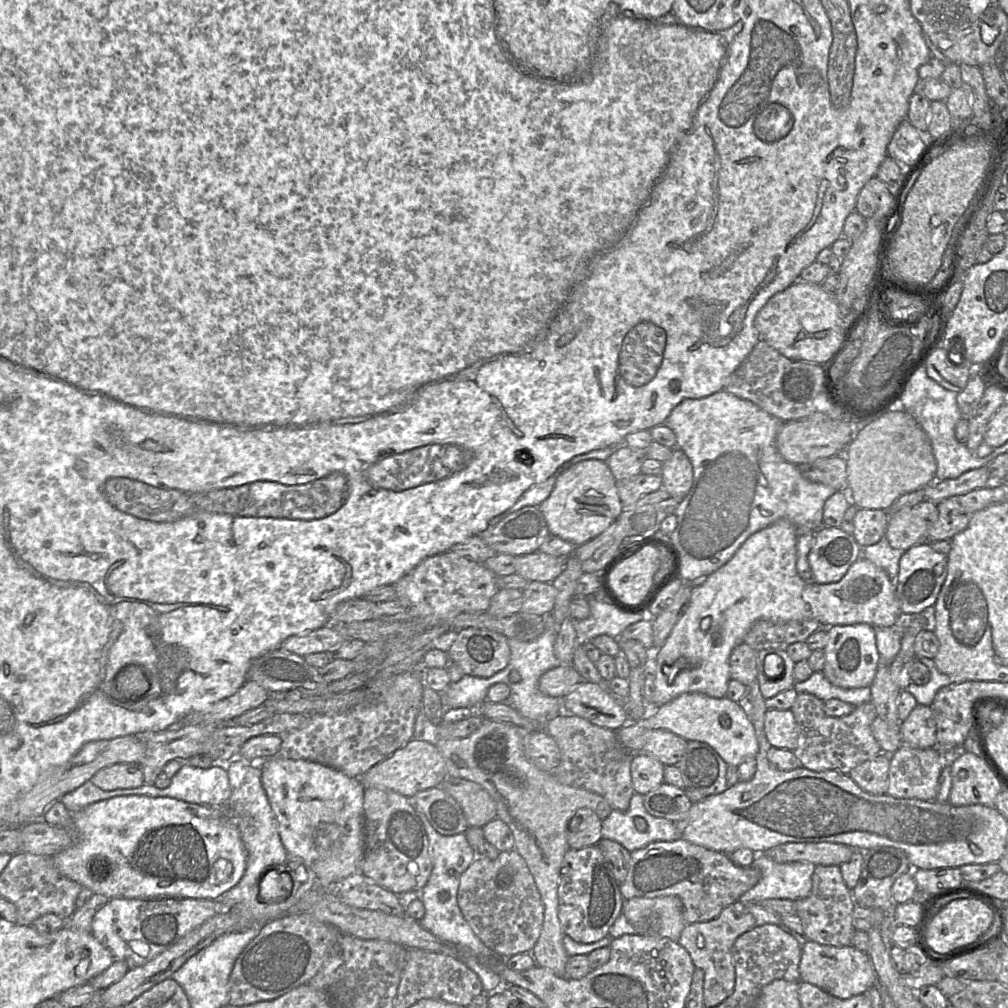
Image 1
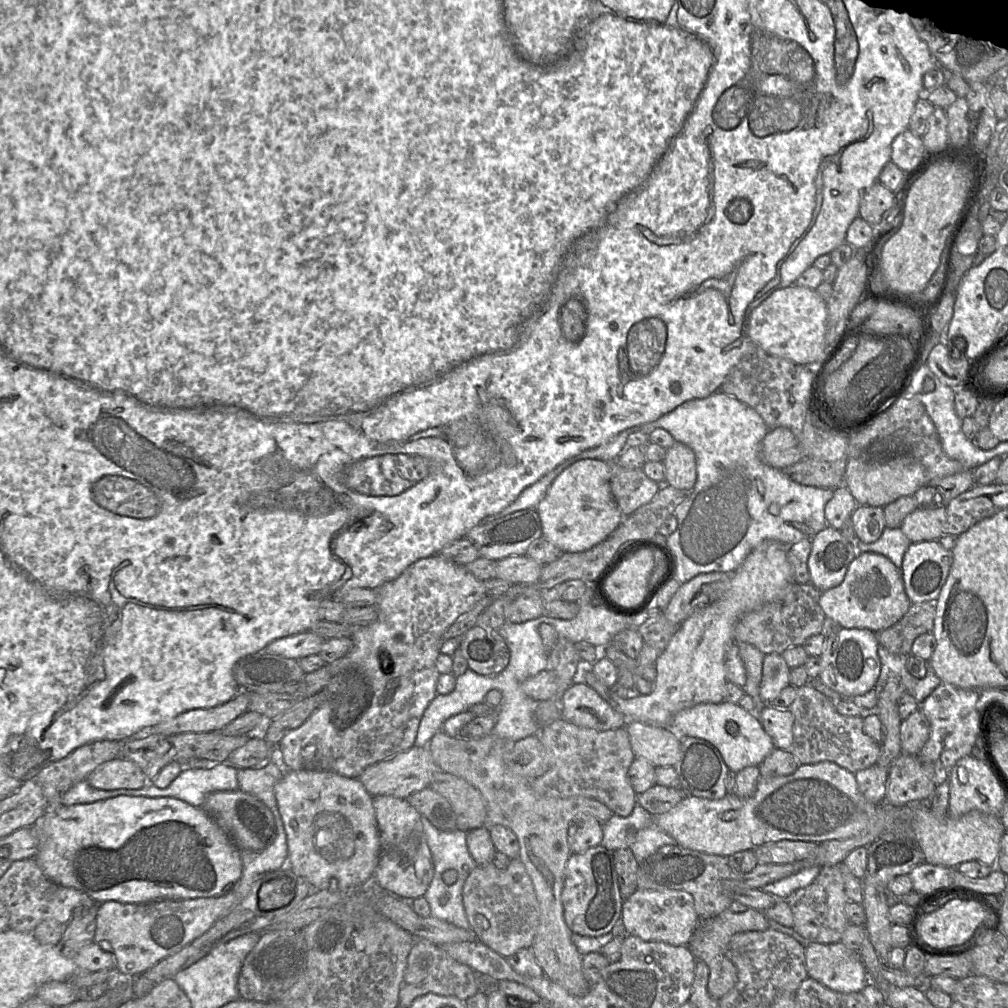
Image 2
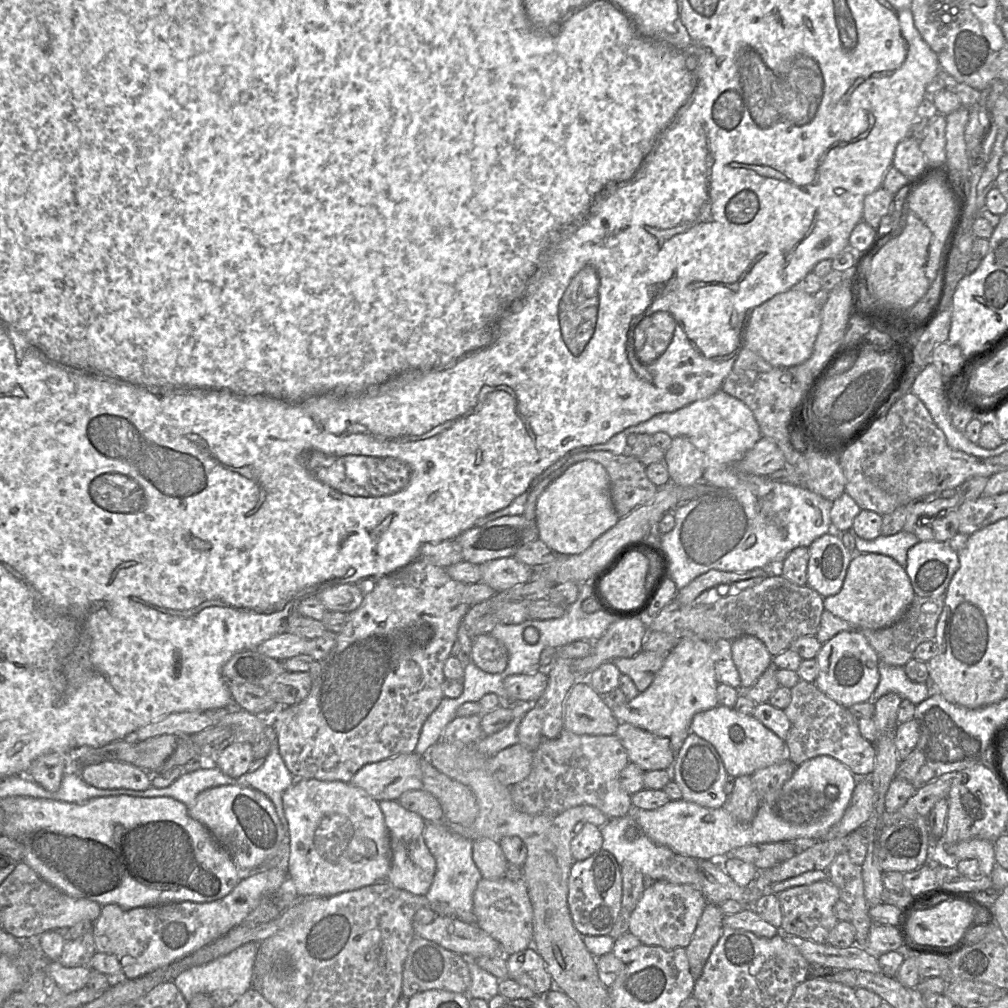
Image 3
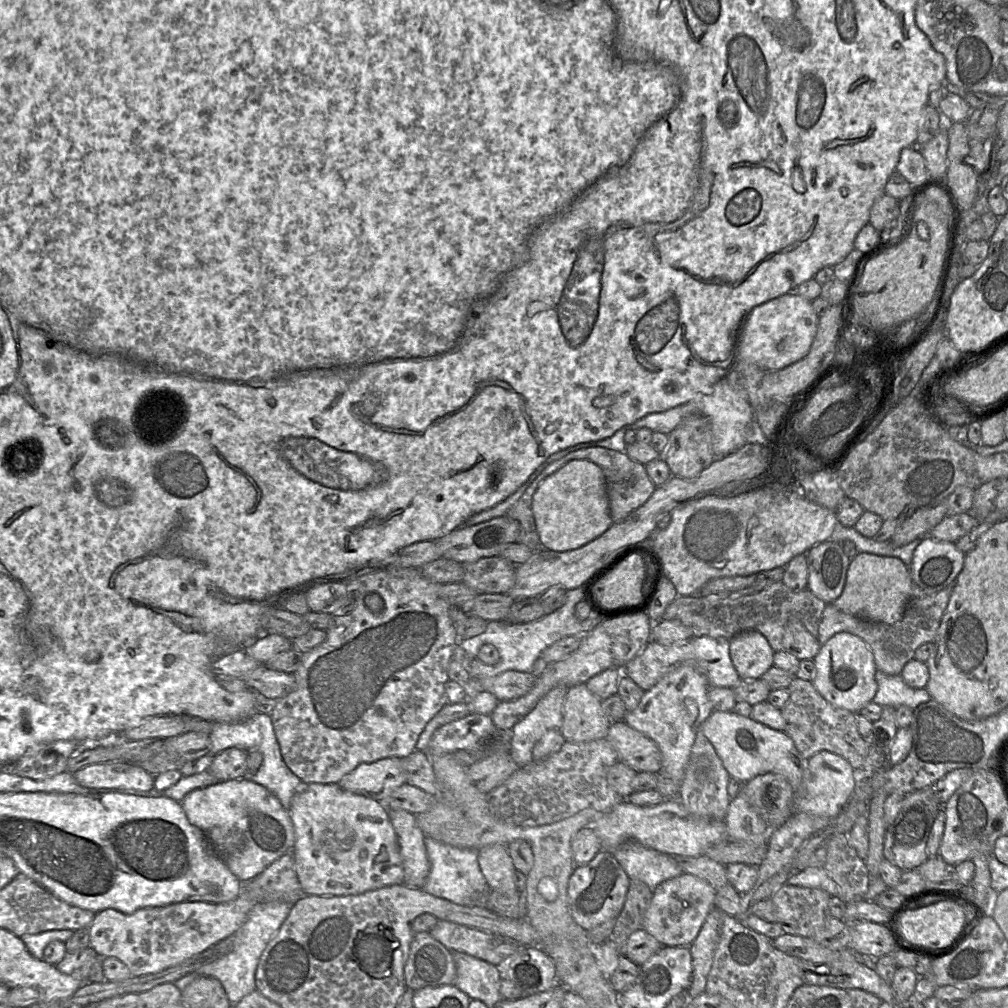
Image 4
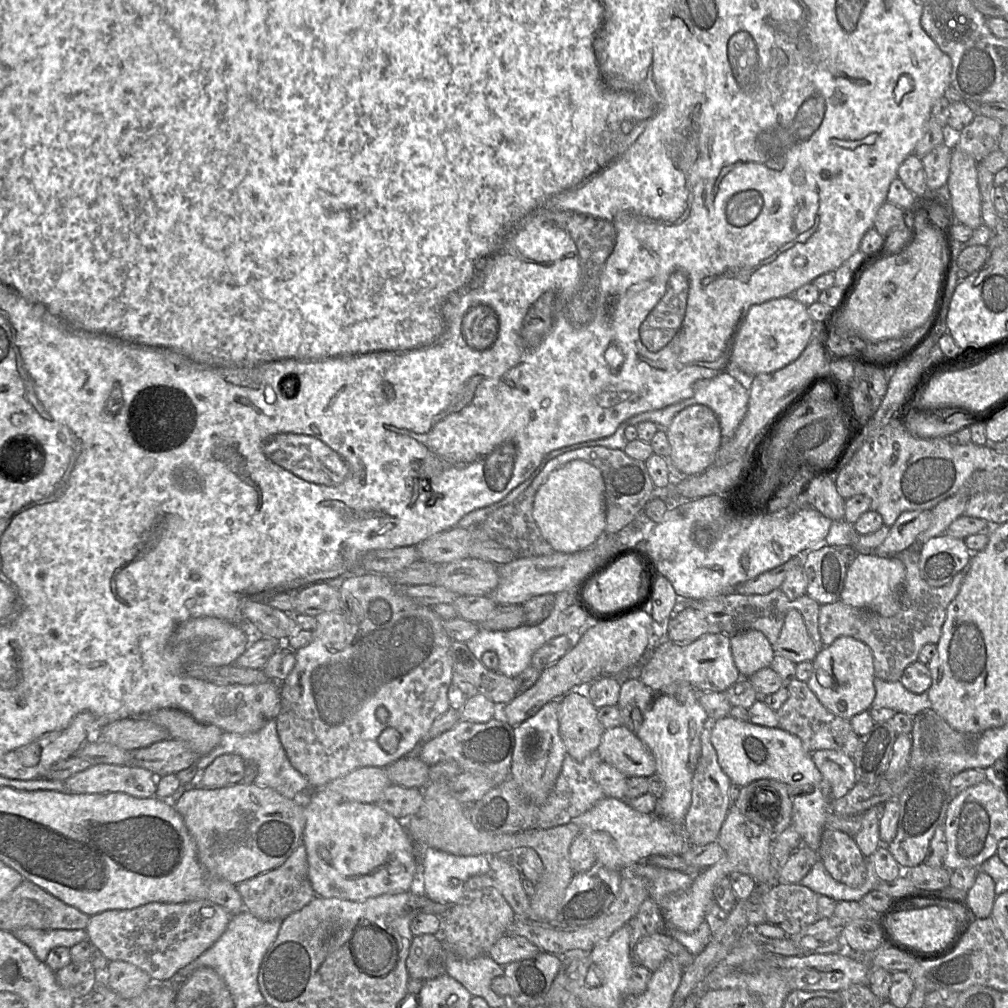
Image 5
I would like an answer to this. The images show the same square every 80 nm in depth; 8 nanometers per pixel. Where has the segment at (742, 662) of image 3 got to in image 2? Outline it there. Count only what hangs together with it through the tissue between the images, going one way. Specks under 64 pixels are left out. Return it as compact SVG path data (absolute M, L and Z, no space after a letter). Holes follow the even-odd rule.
M738 643L739 655L746 670L746 684L743 687L745 694L750 696L754 703L754 715L759 719L762 710L766 707L760 697L760 681L762 676L762 665L765 654L751 644Z

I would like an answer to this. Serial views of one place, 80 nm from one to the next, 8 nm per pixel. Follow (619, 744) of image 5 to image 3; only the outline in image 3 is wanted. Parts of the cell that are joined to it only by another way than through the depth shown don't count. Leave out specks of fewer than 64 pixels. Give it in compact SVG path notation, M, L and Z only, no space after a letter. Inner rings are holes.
M620 723L614 735L625 748L629 762L643 771L671 769L676 754L667 738L656 736L629 723Z

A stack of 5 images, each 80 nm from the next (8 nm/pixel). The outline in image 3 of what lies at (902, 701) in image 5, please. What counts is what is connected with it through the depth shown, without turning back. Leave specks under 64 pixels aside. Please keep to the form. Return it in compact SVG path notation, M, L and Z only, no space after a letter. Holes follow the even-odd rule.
M878 660L879 683L871 698L867 702L876 703L883 695L895 693L901 699L907 699L918 705L926 700L932 688L928 683L917 683L908 678L904 667L890 666Z

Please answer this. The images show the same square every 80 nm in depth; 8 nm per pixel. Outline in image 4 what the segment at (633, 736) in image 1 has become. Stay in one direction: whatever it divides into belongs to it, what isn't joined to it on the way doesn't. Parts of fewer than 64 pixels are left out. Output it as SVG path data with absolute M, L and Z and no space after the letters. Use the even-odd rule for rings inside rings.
M713 711L699 730L711 742L731 777L746 783L758 775L771 772L784 776L794 795L800 788L807 760L801 757L793 740L784 731L774 730L733 711Z

